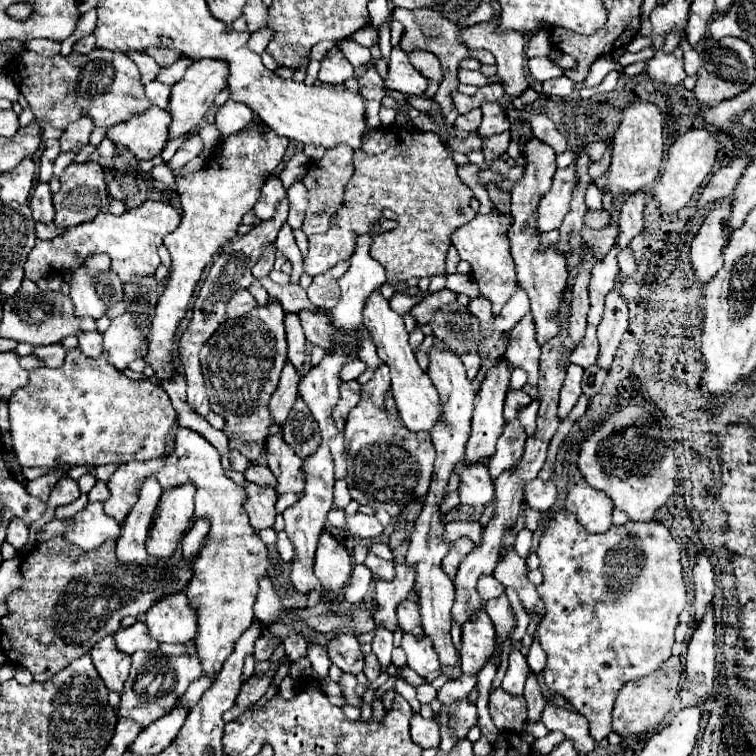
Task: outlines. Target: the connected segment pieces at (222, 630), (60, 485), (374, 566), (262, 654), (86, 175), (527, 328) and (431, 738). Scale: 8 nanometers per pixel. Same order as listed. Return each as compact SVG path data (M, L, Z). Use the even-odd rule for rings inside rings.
M179 427L175 436L175 448L169 458L149 460L145 464L125 464L115 470L107 480L109 498L103 502L105 512L123 524L125 516L137 502L137 492L145 476L157 476L163 488L177 488L185 480L193 480L197 486L195 494L195 518L211 518L211 532L203 540L197 558L193 560L193 578L185 588L189 602L197 608L199 634L195 638L195 650L201 656L203 674L217 674L223 662L235 648L239 636L253 624L253 604L259 592L259 580L267 574L269 552L259 540L257 530L251 528L243 504L247 492L225 476L219 452L197 432Z
M61 478L61 480L55 484L55 488L51 490L51 496L49 496L49 500L47 502L47 510L43 514L43 517L41 517L40 520L35 521L29 527L29 542L33 542L33 540L35 540L37 530L39 530L43 524L54 519L55 514L53 512L57 506L71 504L73 500L77 500L77 498L79 498L79 494L81 494L81 492L79 492L77 482L73 482L71 478Z
M369 554L367 560L363 562L367 568L371 568L371 574L373 574L373 580L393 580L395 578L395 566L393 562L387 562L387 560L381 560L377 558L375 554Z
M261 636L261 638L257 638L255 652L253 652L255 660L269 660L271 652L273 652L279 644L283 644L283 640L281 640L279 636Z
M85 162L85 164L71 164L61 174L61 190L53 194L53 208L55 208L55 224L59 228L71 228L83 222L93 220L101 210L107 208L109 196L107 196L107 184L105 184L105 170L97 162Z
M523 316L511 330L511 340L507 344L505 360L513 368L523 368L527 372L527 384L537 386L539 378L539 346L533 336L533 316Z
M415 714L411 718L411 738L421 748L435 748L439 746L439 726L429 718L421 718L421 714Z

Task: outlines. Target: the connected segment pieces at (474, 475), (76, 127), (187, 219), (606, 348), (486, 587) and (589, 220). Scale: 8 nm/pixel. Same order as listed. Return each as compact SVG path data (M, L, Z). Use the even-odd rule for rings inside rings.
M465 462L457 464L455 468L461 476L459 492L461 492L461 504L469 506L487 506L493 500L493 482L489 476L487 466L467 466Z
M81 116L77 122L69 124L69 128L61 134L59 142L61 142L61 152L69 152L69 150L81 150L83 146L89 144L89 134L93 130L93 120L89 120L87 116Z
M251 122L243 134L233 134L227 142L221 142L217 146L205 170L199 170L197 174L185 178L177 178L177 196L181 200L183 218L179 228L163 242L171 254L169 282L155 306L153 326L145 336L147 354L143 358L145 364L153 368L159 384L175 376L175 334L191 308L193 290L199 284L205 266L213 260L223 244L235 238L243 214L255 206L261 184L283 160L287 144L287 138L277 136L273 130L261 134L259 126Z
M609 294L605 298L603 320L597 326L597 338L599 338L597 366L599 368L607 370L611 366L615 350L627 328L629 328L629 314L627 314L625 300L619 294Z
M481 576L477 582L477 592L483 598L483 602L497 598L505 588L501 588L501 582L497 582L493 576Z
M601 208L601 210L587 210L585 220L583 220L583 224L585 224L587 228L595 228L595 230L605 228L607 222L609 222L609 216L607 216L605 208Z

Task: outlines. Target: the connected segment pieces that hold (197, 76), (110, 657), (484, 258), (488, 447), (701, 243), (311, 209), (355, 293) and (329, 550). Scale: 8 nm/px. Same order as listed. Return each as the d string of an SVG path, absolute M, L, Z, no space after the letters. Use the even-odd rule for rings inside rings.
M197 60L193 66L187 68L185 76L173 86L171 92L171 102L169 102L169 114L173 116L173 124L169 126L169 134L187 134L195 130L207 110L211 108L215 96L227 86L227 76L229 76L229 66L225 60Z
M105 636L105 640L101 640L99 644L95 644L89 654L91 654L93 664L95 664L97 672L99 672L99 676L103 678L105 686L109 690L115 690L115 692L121 694L123 682L129 676L131 656L125 654L125 652L121 652L115 646L113 636Z
M485 214L485 216L475 216L471 222L461 226L453 236L453 246L459 250L461 260L467 260L471 264L471 276L479 284L479 292L483 298L487 298L493 304L493 314L497 316L505 302L515 294L517 284L513 280L515 268L513 268L513 258L511 258L511 248L509 248L509 238L507 230L511 228L513 218L503 216L503 214Z
M499 360L485 376L485 380L481 382L481 390L477 394L477 404L473 410L473 430L467 442L467 450L465 450L465 462L467 464L479 464L481 460L487 460L493 456L495 452L495 442L497 436L501 436L501 430L505 426L503 420L503 402L505 402L505 394L509 390L509 374L513 368L509 368L509 364L505 364L505 360Z
M721 200L721 206L711 210L705 218L699 234L691 244L691 264L695 280L705 282L717 274L723 264L721 252L729 242L729 232L725 230L725 222L731 212L731 202Z
M341 144L333 150L327 150L321 160L311 162L307 174L301 180L309 194L309 206L307 206L305 220L303 220L303 232L307 236L325 234L329 230L331 218L343 206L343 192L345 192L345 186L351 180L351 176L353 176L353 150L345 144Z
M363 234L363 236L357 236L355 238L355 250L353 250L353 256L349 258L349 270L341 276L339 280L339 286L341 286L341 296L339 296L339 302L335 308L331 308L331 324L337 328L337 334L343 334L343 336L353 336L357 332L357 328L361 326L361 310L365 306L365 300L367 296L379 288L381 284L385 284L385 268L371 258L369 254L369 248L371 248L371 236L369 234Z
M327 528L319 536L319 546L315 552L315 576L329 592L343 588L351 576L351 556L345 544Z

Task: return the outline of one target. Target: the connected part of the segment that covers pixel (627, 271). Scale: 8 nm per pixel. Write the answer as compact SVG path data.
M625 246L623 250L621 250L621 254L617 256L617 260L619 260L619 268L621 268L621 276L625 278L625 276L631 276L633 272L635 272L635 256L633 256L633 250L631 250L631 246Z

